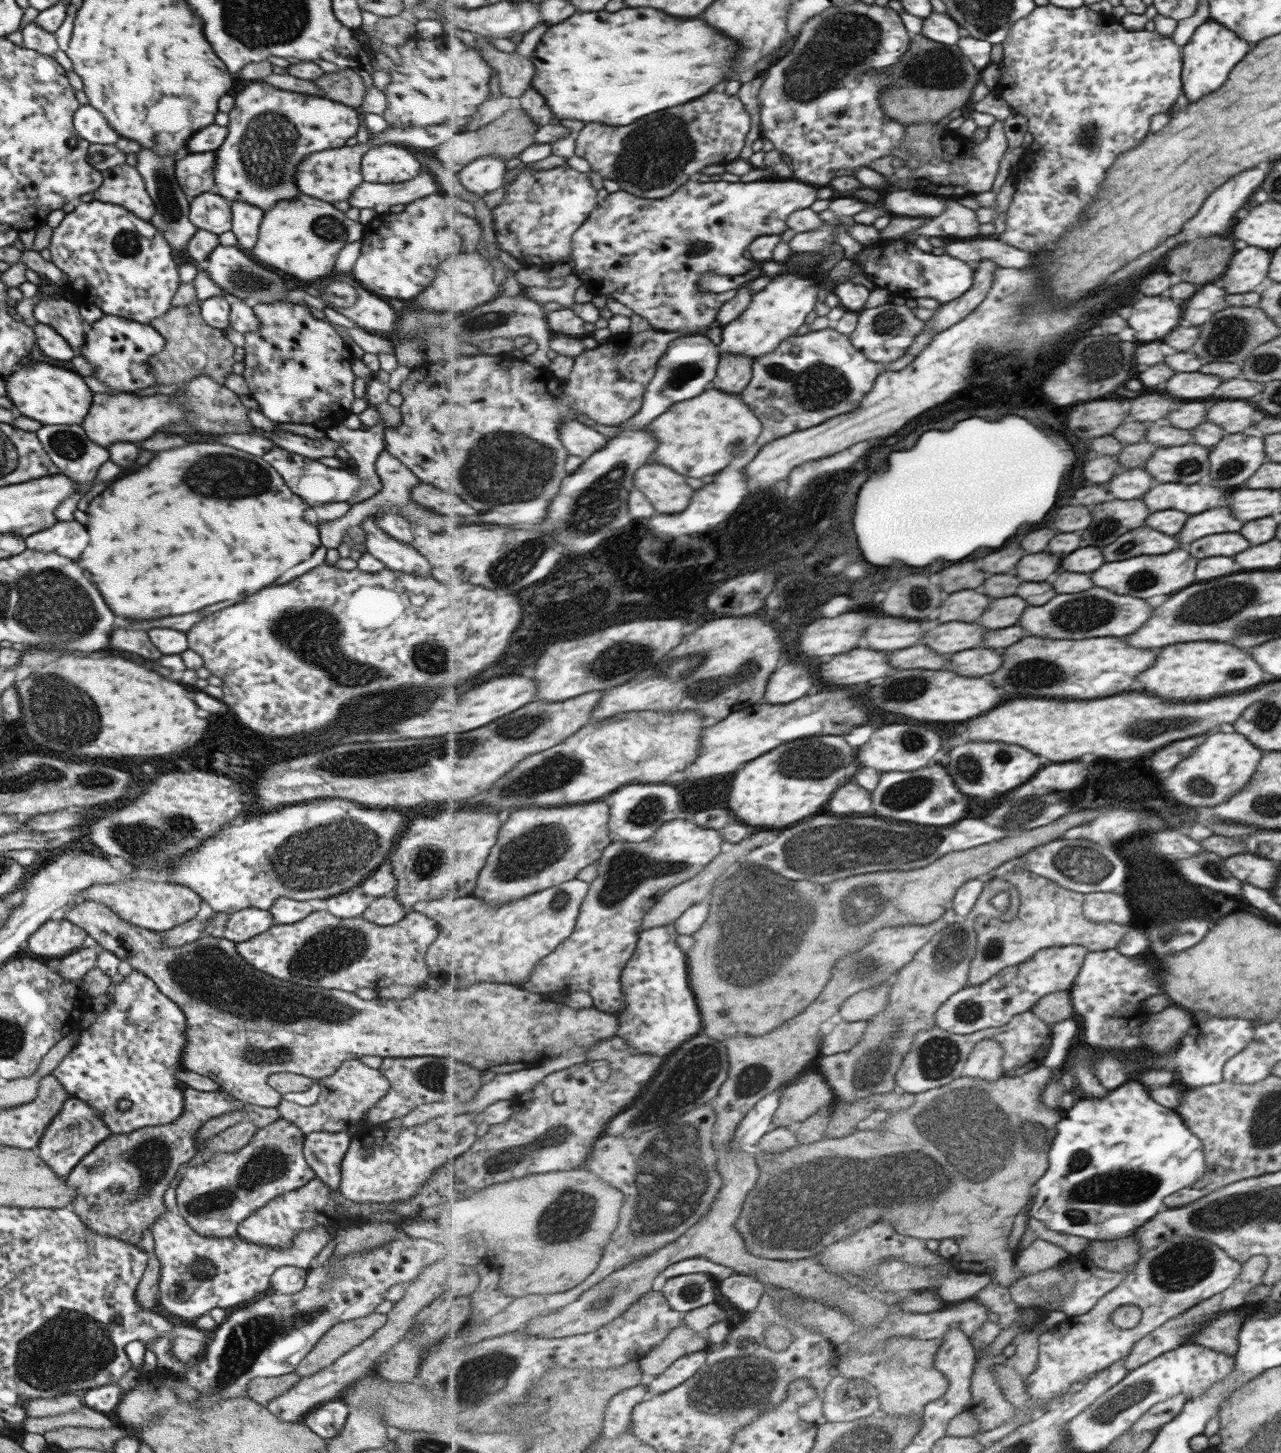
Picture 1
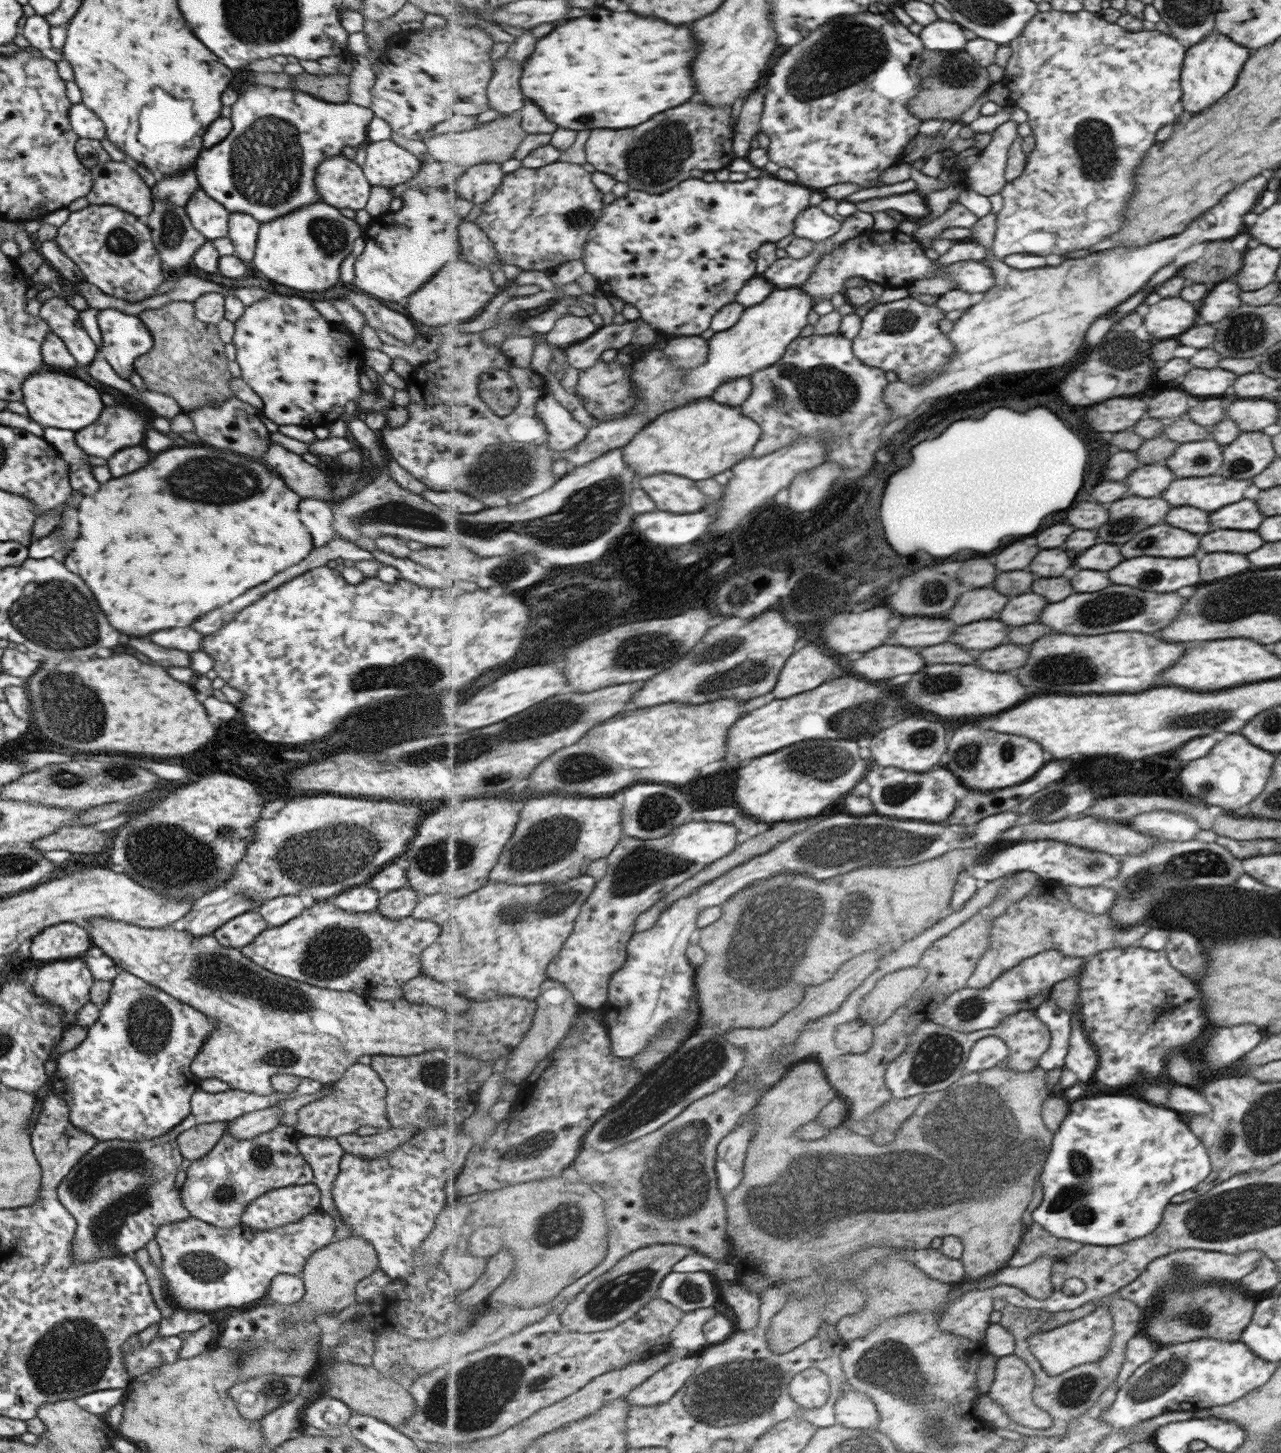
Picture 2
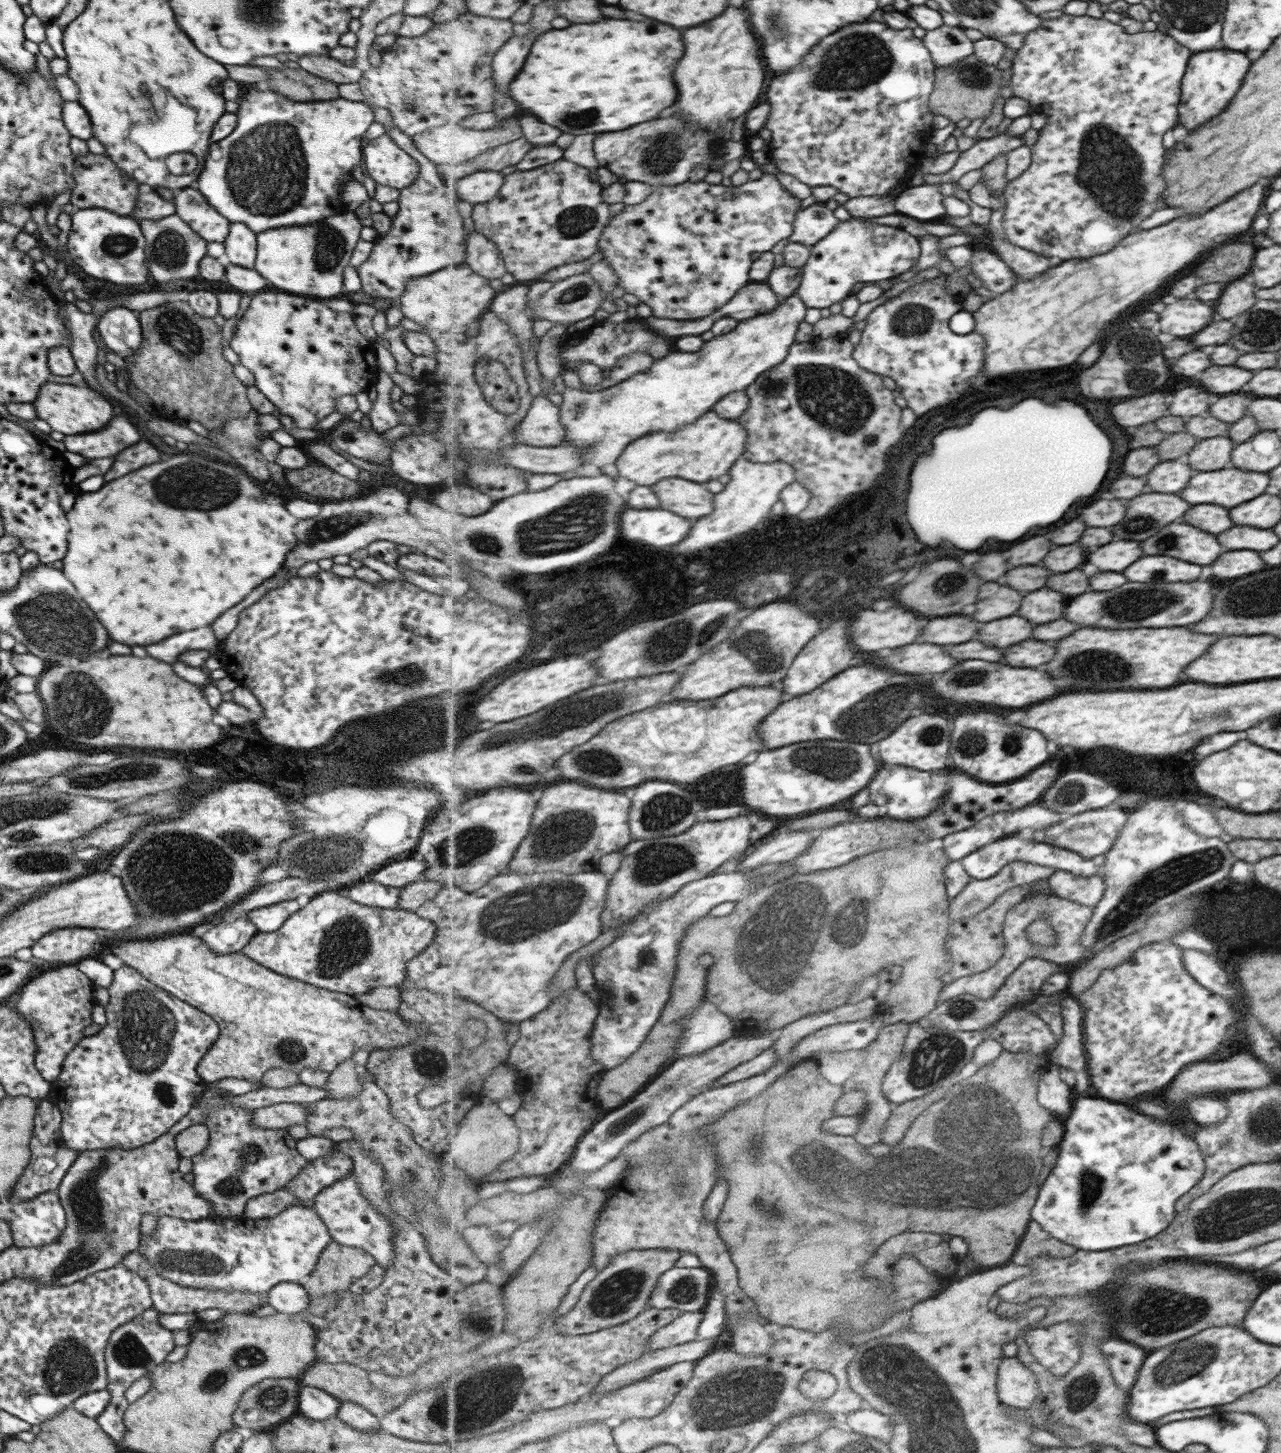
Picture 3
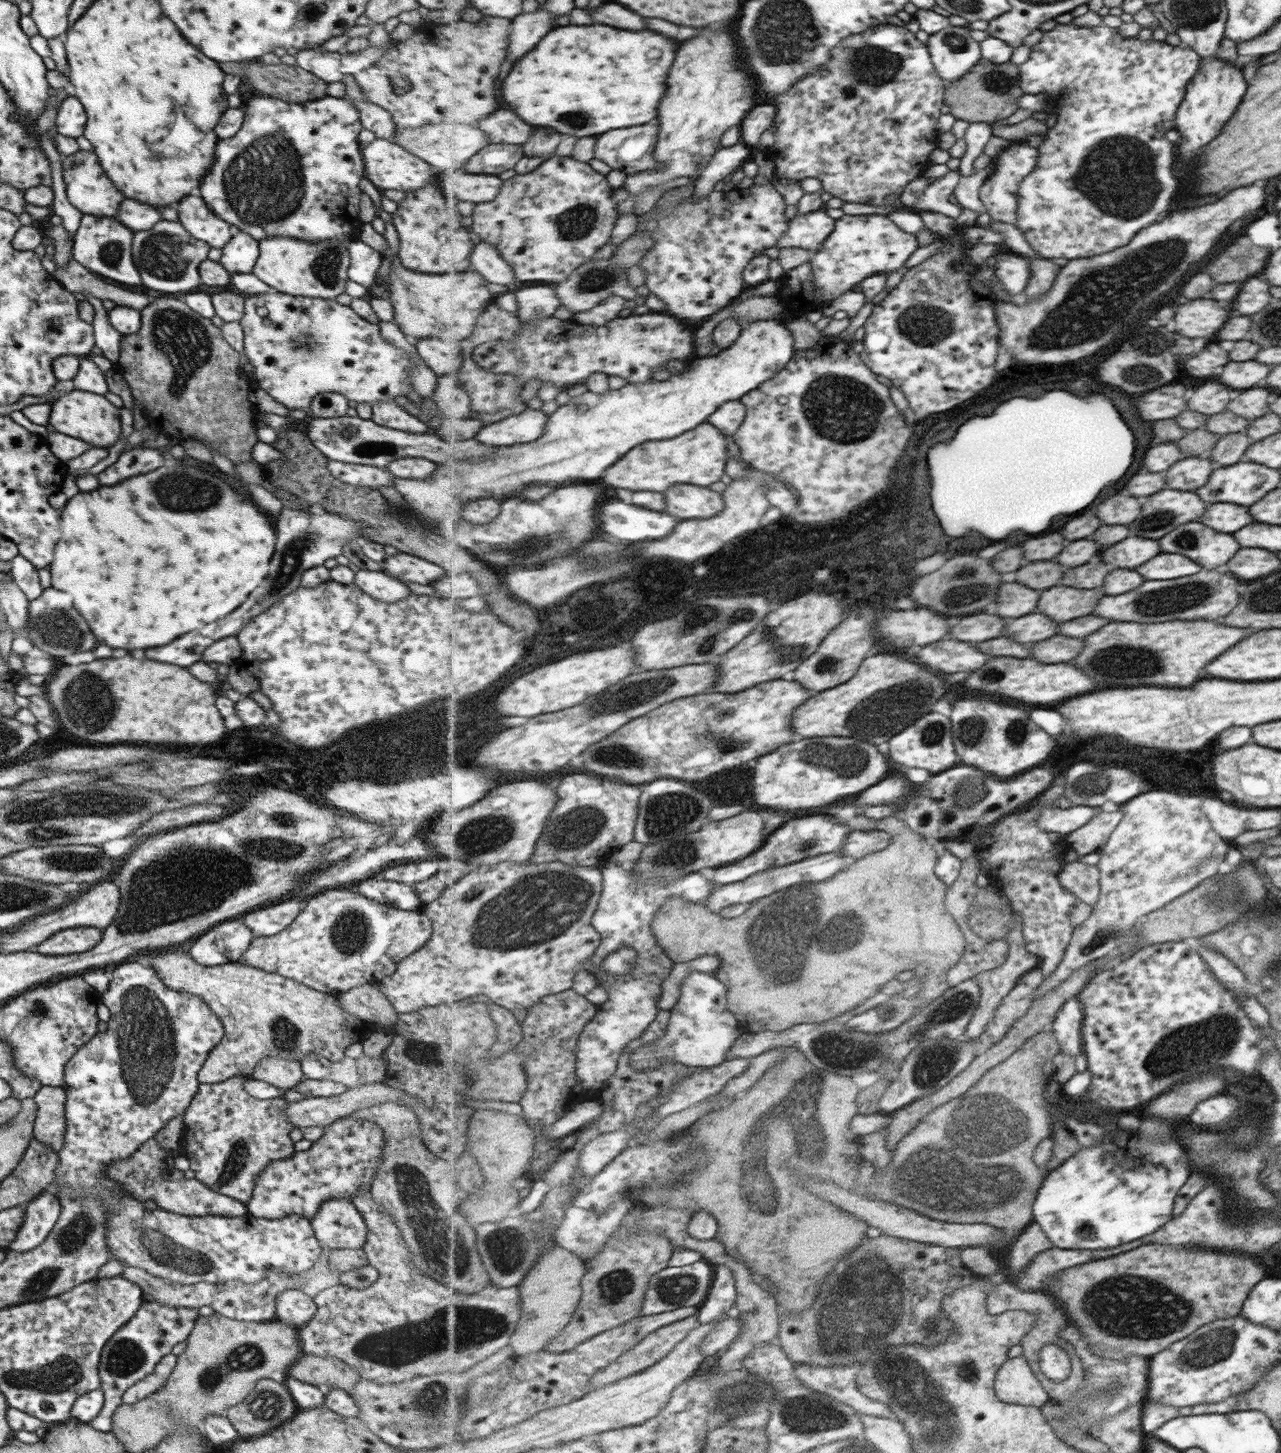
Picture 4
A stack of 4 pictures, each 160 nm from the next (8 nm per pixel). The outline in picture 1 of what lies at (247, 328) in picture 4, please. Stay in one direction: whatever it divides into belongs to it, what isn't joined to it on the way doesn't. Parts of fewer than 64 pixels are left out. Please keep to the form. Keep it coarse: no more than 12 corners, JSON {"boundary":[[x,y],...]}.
{"boundary":[[289,301],[255,304],[241,378],[275,423],[351,414],[354,357]]}

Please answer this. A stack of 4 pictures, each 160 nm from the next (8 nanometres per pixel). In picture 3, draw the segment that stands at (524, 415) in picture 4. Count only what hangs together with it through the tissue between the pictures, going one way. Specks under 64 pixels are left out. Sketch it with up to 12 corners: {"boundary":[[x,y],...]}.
{"boundary":[[534,398],[514,433],[521,444],[554,447],[568,430],[560,406]]}

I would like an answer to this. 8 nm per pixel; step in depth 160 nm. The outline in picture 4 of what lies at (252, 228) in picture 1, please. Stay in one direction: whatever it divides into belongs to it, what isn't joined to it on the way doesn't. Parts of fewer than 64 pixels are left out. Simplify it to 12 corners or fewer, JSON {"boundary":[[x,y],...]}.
{"boundary":[[238,230],[218,263],[230,274],[251,273],[258,242]]}

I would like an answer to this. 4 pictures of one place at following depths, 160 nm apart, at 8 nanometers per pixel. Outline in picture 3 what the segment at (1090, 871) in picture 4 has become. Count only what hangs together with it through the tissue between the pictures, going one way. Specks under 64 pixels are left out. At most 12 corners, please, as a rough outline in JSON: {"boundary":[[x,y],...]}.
{"boundary":[[1066,870],[1048,881],[1055,895],[1090,907],[1108,887],[1103,874]]}

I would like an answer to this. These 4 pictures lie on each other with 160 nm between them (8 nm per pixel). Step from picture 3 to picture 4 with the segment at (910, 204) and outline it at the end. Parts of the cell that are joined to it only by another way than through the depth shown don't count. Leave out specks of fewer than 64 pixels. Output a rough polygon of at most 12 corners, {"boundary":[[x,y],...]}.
{"boundary":[[949,171],[932,182],[912,210],[961,216],[949,200],[962,175]]}

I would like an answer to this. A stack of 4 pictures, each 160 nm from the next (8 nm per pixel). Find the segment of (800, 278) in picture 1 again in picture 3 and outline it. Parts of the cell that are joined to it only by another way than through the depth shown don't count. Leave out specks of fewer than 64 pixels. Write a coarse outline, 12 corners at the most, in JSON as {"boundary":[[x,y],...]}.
{"boundary":[[783,298],[698,351],[594,392],[566,388],[563,445],[616,464],[787,358],[807,310]]}

